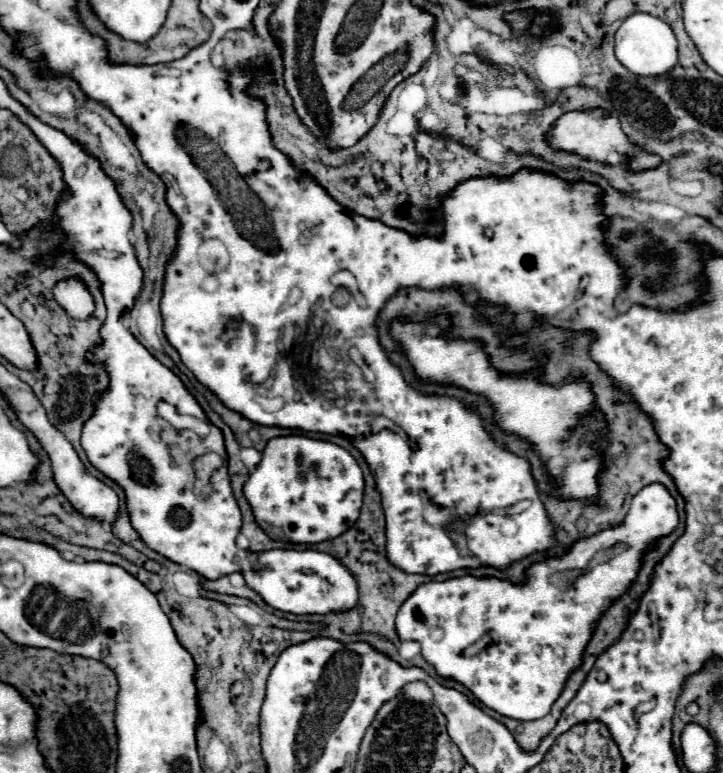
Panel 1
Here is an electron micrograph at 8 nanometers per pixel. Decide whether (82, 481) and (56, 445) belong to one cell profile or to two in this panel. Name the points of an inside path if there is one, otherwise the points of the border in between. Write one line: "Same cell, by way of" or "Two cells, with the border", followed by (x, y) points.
Same cell, by way of (73, 462)

